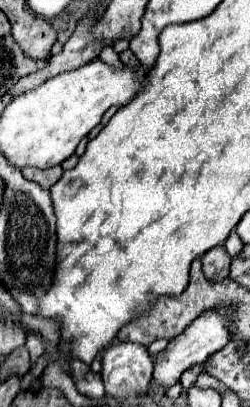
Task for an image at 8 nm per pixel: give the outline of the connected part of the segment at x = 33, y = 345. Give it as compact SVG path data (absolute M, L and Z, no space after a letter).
M29 332L25 346L29 350L31 364L35 364L43 354L43 342L41 342L41 338L37 338L33 332Z

